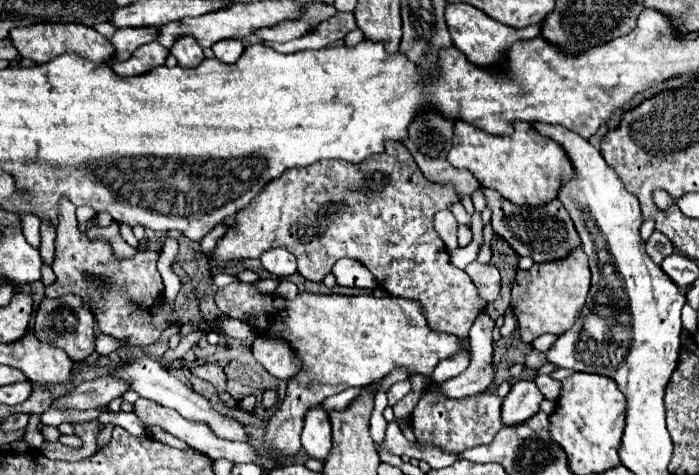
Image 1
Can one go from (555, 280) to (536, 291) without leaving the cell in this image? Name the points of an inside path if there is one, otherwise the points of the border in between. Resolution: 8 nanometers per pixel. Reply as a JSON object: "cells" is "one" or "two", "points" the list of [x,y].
{"cells":"one","points":[[546,287]]}

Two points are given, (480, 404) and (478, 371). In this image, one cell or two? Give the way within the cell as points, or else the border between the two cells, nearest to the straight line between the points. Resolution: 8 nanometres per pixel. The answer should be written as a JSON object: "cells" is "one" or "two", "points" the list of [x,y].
{"cells":"two","points":[[436,390],[439,391],[443,396],[449,397],[450,399],[469,397],[490,390]]}

